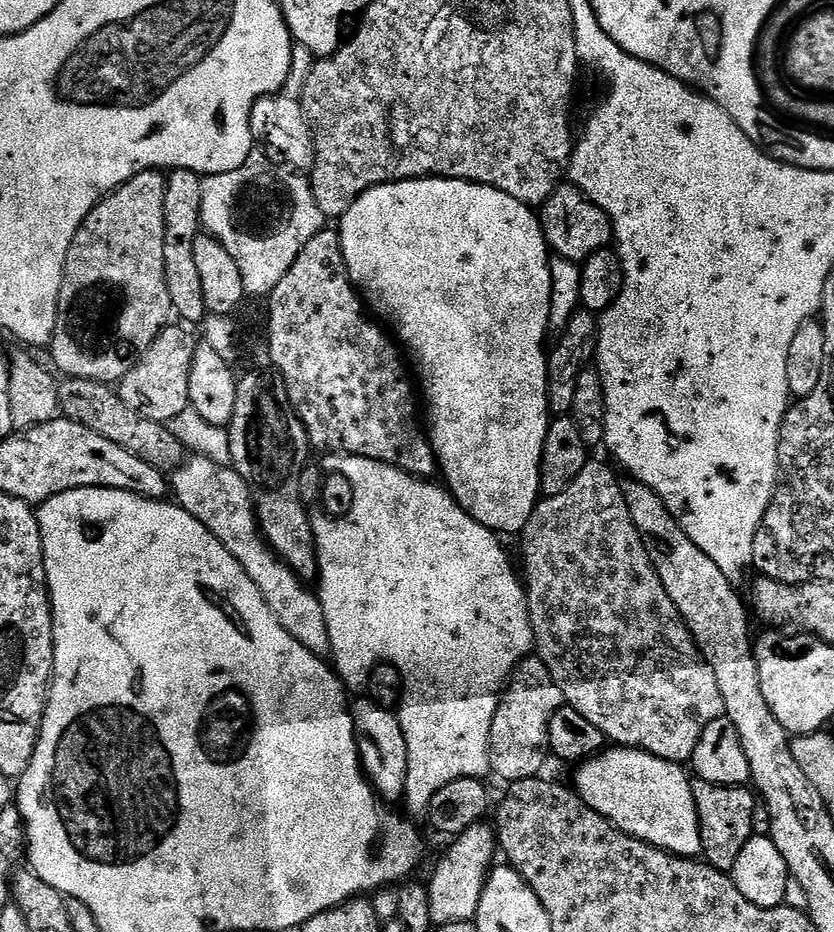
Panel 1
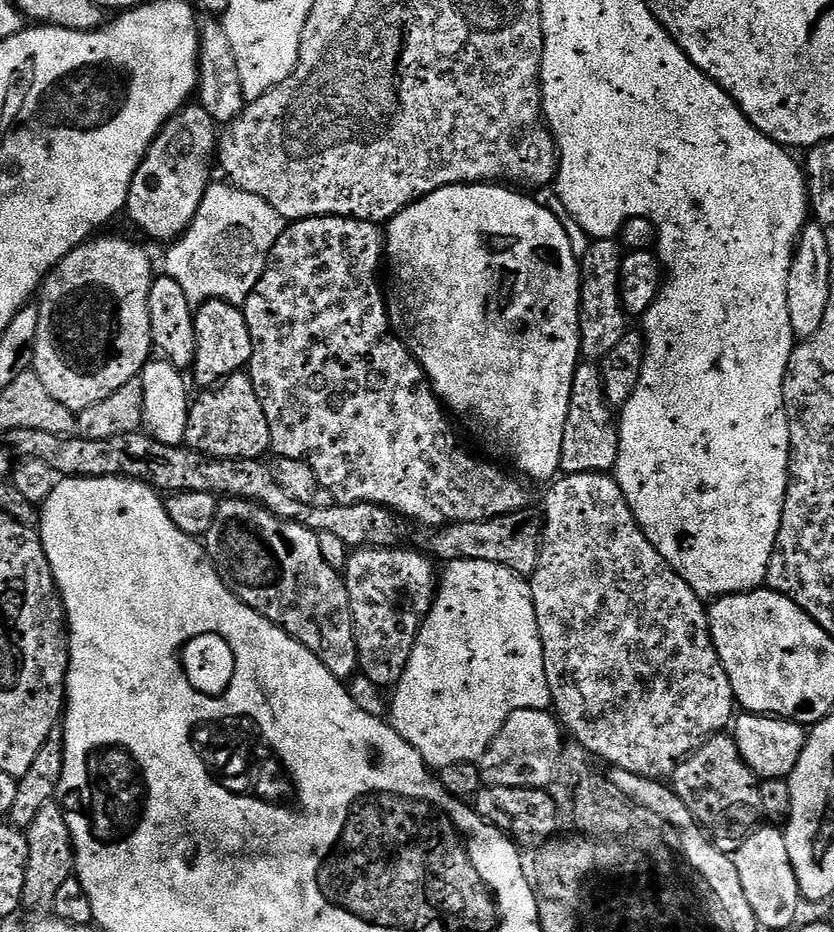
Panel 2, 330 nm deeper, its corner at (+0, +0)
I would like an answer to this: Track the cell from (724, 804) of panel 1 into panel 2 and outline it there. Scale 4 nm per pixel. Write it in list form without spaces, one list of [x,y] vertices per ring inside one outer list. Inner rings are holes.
[[[732,734],[709,736],[674,769],[670,777],[670,787],[678,794],[678,798],[682,798],[682,802],[686,802],[686,810],[694,814],[694,818],[700,823],[704,833],[714,842],[714,846],[729,854],[735,854],[742,846],[742,842],[746,842],[746,838],[750,838],[750,834],[761,827],[762,801],[758,795],[759,785],[760,780],[754,774],[754,770],[750,770],[742,754],[738,754],[736,737]]]

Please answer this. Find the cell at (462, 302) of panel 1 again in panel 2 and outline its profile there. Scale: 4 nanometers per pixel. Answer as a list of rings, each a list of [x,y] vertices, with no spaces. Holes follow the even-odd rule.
[[[485,182],[482,184],[450,184],[446,188],[439,188],[436,192],[431,192],[429,196],[423,196],[422,199],[416,200],[410,206],[406,206],[392,220],[386,224],[386,260],[392,263],[392,293],[389,291],[386,296],[388,305],[388,322],[392,326],[393,332],[403,340],[405,346],[411,350],[412,356],[422,366],[422,370],[428,375],[428,381],[432,383],[432,389],[439,396],[441,404],[457,421],[461,420],[478,439],[484,443],[484,448],[489,452],[489,457],[495,458],[497,461],[503,462],[505,465],[511,466],[521,477],[532,480],[548,480],[552,482],[557,479],[560,472],[560,459],[562,458],[562,430],[566,430],[566,414],[570,410],[570,390],[574,382],[574,374],[576,373],[576,365],[581,363],[580,355],[580,262],[576,259],[570,248],[570,240],[566,236],[566,232],[562,228],[562,224],[558,218],[545,207],[539,200],[531,200],[531,195],[525,194],[520,190],[513,190],[508,186],[501,186],[496,182]]]

